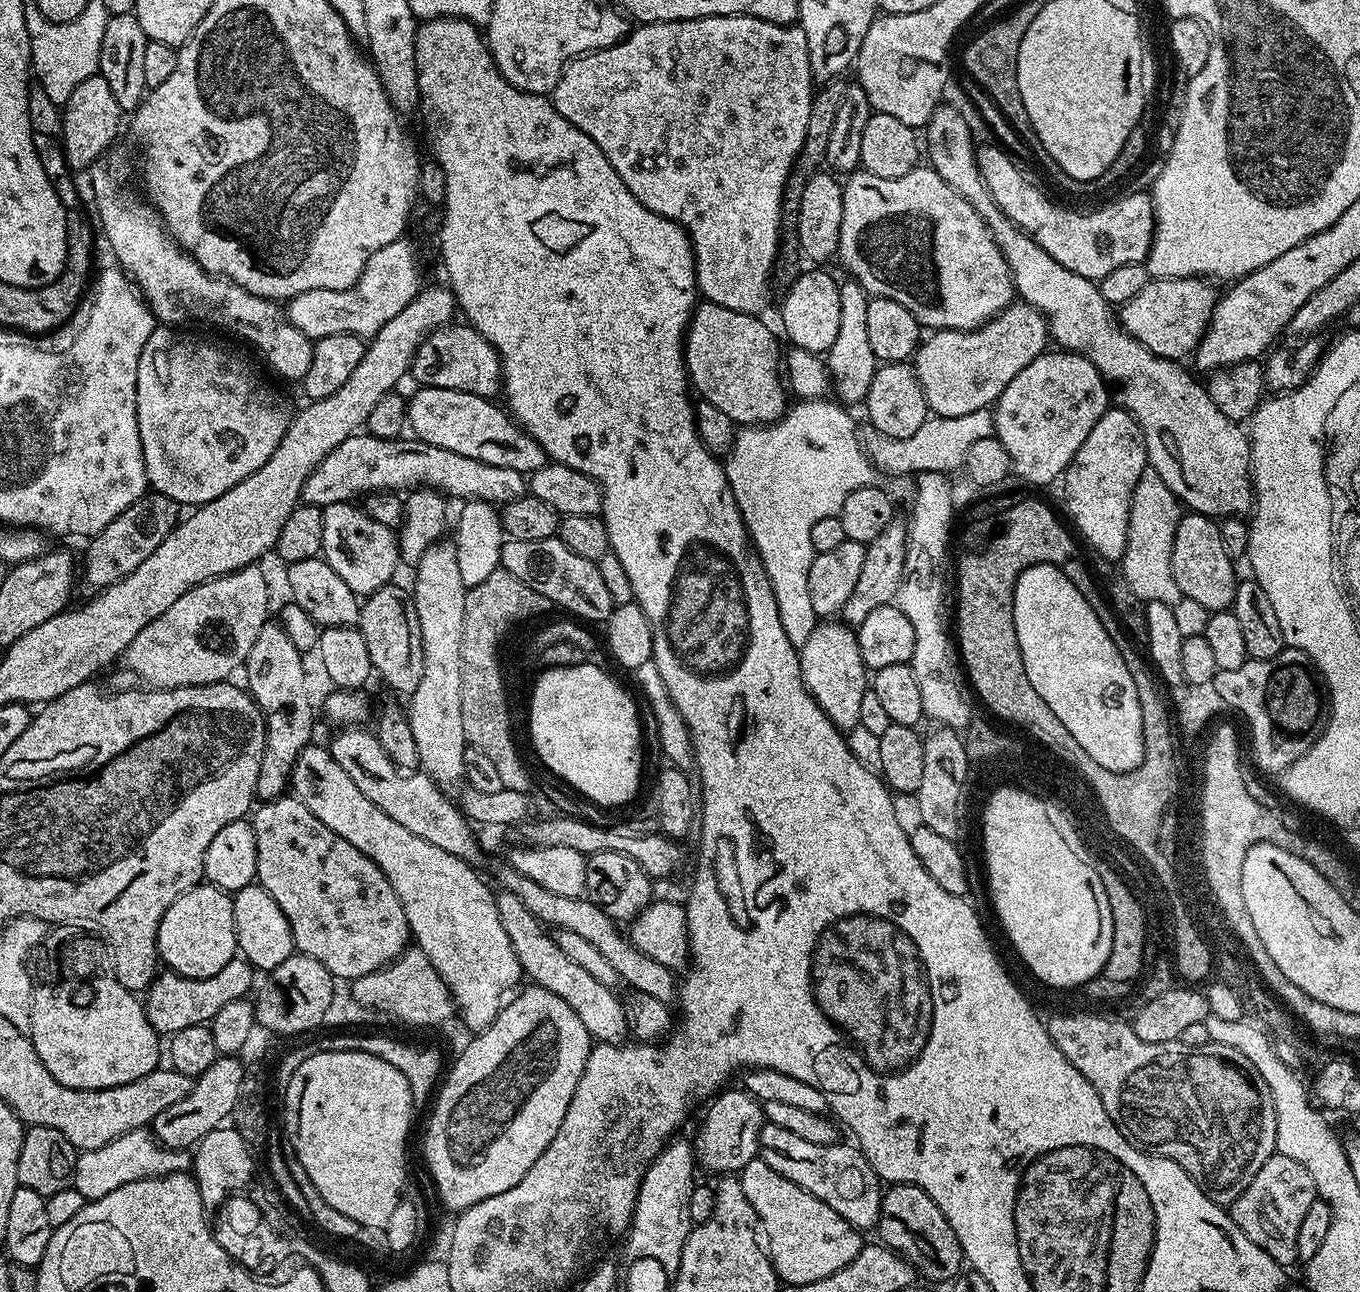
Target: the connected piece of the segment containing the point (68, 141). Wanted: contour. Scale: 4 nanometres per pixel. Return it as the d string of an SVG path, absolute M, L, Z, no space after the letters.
M98 74L86 78L86 82L82 82L82 86L78 86L78 90L74 90L74 94L70 94L68 101L63 104L62 115L62 145L67 167L72 170L91 169L92 165L109 151L107 148L111 146L122 119L120 107L118 102L114 102L114 93L106 83L106 78Z

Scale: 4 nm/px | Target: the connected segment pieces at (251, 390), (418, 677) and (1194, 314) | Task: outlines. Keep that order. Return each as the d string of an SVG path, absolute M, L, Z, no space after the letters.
M157 326L146 338L146 346L142 346L142 358L138 358L138 434L142 442L142 458L146 466L149 485L155 491L166 494L166 498L174 498L181 506L199 506L209 504L214 498L226 494L238 482L250 478L254 470L258 470L278 450L278 442L286 434L288 425L292 422L293 413L288 412L288 404L260 377L260 372L244 356L231 352L228 348L219 348L208 340L199 340L196 336L187 336L187 331L177 330L172 326Z
M393 582L370 593L360 606L360 623L358 625L362 638L366 638L366 650L370 650L370 662L377 677L381 676L396 692L410 694L422 682L422 630L418 626L418 614L407 587L399 588Z
M1199 276L1149 279L1148 284L1130 298L1130 302L1119 305L1119 327L1142 342L1146 350L1167 360L1183 361L1183 356L1191 357L1195 353L1200 339L1208 330L1212 311L1216 309L1218 292L1208 284L1211 283Z

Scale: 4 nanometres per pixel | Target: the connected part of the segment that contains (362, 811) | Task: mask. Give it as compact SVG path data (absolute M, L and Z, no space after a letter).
M309 742L300 752L299 758L294 762L290 781L291 791L297 800L304 803L306 810L310 810L310 814L314 814L314 818L318 818L318 822L322 822L322 826L334 830L334 834L338 834L338 838L346 838L346 842L350 842L350 846L354 846L354 850L366 854L366 858L370 858L378 866L378 870L382 870L382 874L390 882L394 894L398 894L398 898L402 902L402 910L408 919L408 931L415 947L424 951L426 958L430 958L434 970L438 970L438 974L446 982L446 986L452 992L452 1003L455 1011L458 1016L464 1019L465 1026L472 1028L471 1030L479 1030L490 1026L490 1022L494 1022L494 1018L500 1012L500 1009L504 1007L506 997L517 987L515 984L522 980L518 954L514 954L514 946L510 946L510 938L506 938L506 930L502 930L502 918L498 914L498 906L496 905L496 892L493 889L488 889L487 882L472 869L475 867L469 861L458 858L454 854L446 854L446 850L434 846L434 842L426 842L426 838L418 838L414 834L410 834L410 830L406 830L406 826L394 822L394 818L390 818L390 814L378 810L378 806L374 806L374 802L370 802L370 798L366 798L366 794L362 794L362 790L358 790L358 786L354 786L354 782L350 782L350 774L346 774L346 770L342 770L342 766L338 766L338 762L334 762L331 751L325 745L323 748L322 745L316 743Z

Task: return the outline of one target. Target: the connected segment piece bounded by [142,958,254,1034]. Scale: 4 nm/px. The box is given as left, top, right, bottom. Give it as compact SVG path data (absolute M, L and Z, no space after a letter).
M233 958L226 962L226 966L222 966L218 974L210 974L210 978L186 978L171 970L161 971L146 989L142 1000L144 1013L157 1034L171 1034L178 1030L186 1030L186 1026L208 1024L214 1018L214 1014L222 1010L222 1006L245 999L253 991L252 975L252 965L243 958Z

